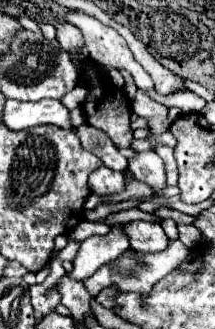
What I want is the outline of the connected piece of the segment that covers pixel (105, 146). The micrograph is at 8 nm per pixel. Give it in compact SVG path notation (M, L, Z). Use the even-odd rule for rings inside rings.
M84 123L78 127L78 137L82 141L82 147L90 153L94 153L108 169L114 171L126 171L128 169L128 161L126 157L122 157L116 149L116 145L110 141L110 137L106 137L106 133L102 133L102 129L94 129L92 125Z

